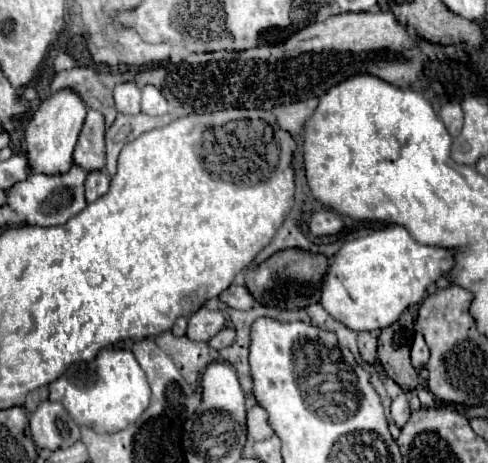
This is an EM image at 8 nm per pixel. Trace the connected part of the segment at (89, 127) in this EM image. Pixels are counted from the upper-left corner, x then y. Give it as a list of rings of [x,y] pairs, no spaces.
[[[88,110],[84,128],[80,132],[76,150],[74,150],[74,164],[82,166],[84,170],[102,170],[104,168],[104,134],[106,134],[106,124],[104,116],[98,110]]]

